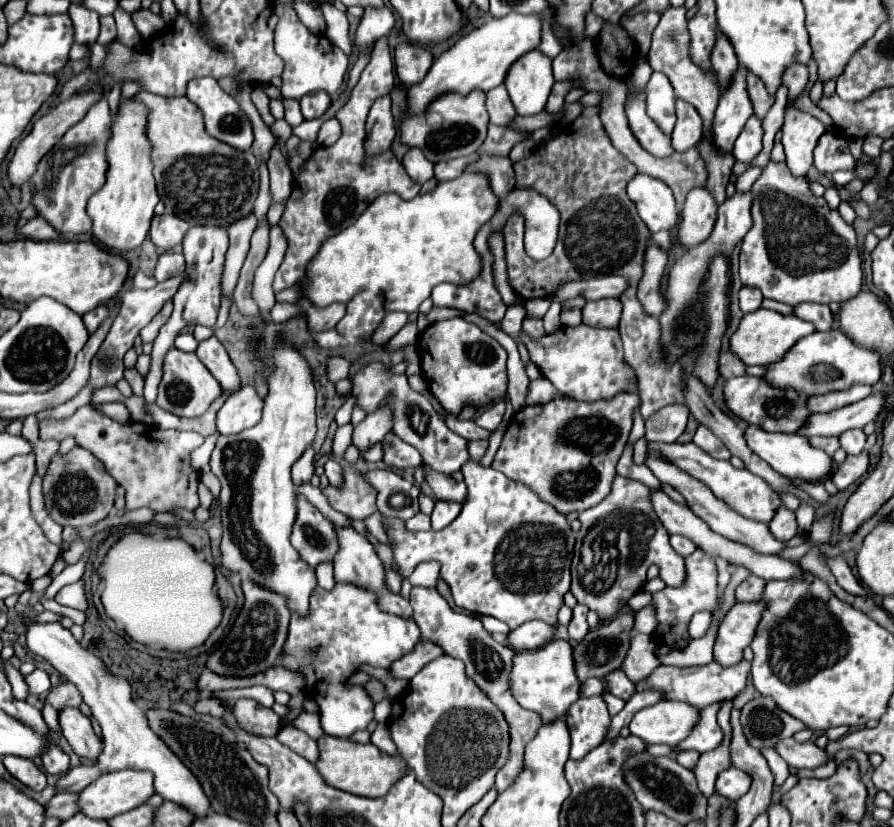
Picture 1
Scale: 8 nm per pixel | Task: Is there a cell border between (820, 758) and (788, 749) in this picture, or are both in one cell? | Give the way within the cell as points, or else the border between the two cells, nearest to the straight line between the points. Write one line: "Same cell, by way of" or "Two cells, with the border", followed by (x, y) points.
Same cell, by way of (804, 759)

